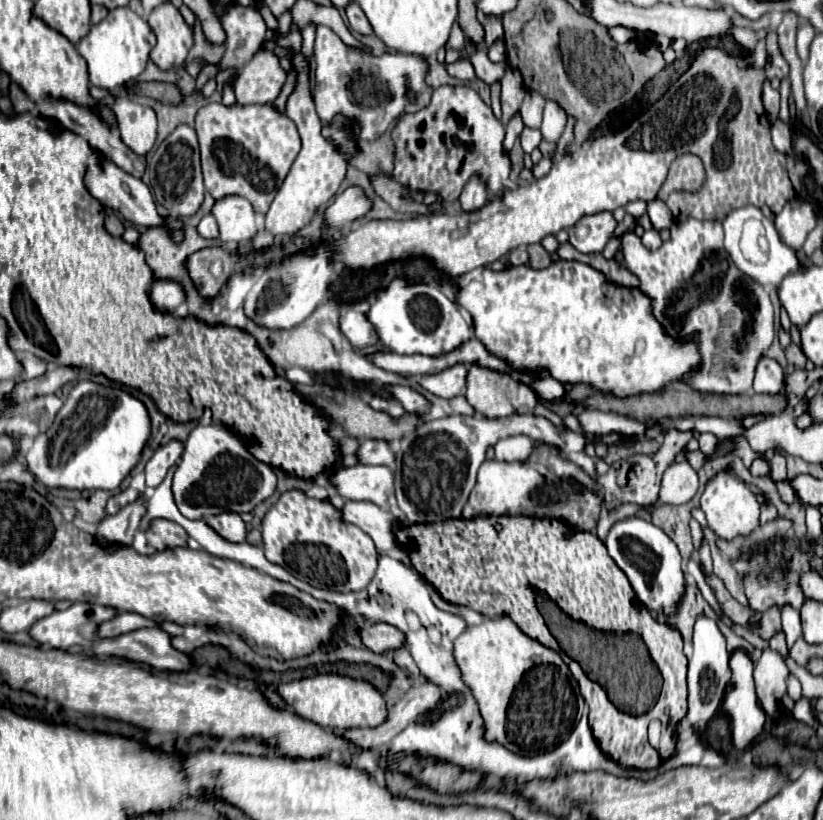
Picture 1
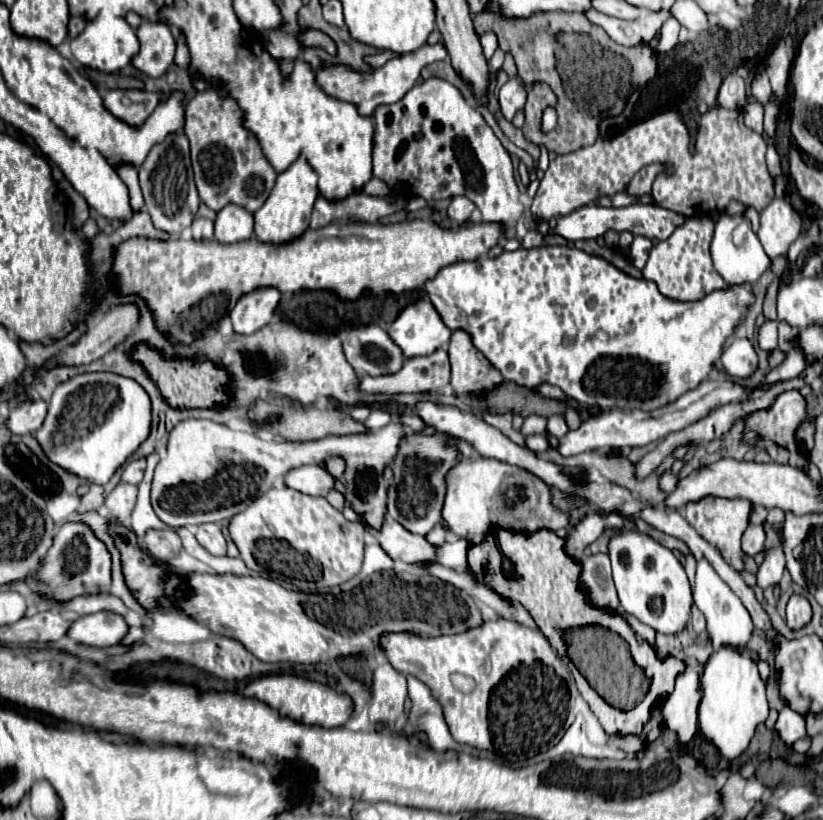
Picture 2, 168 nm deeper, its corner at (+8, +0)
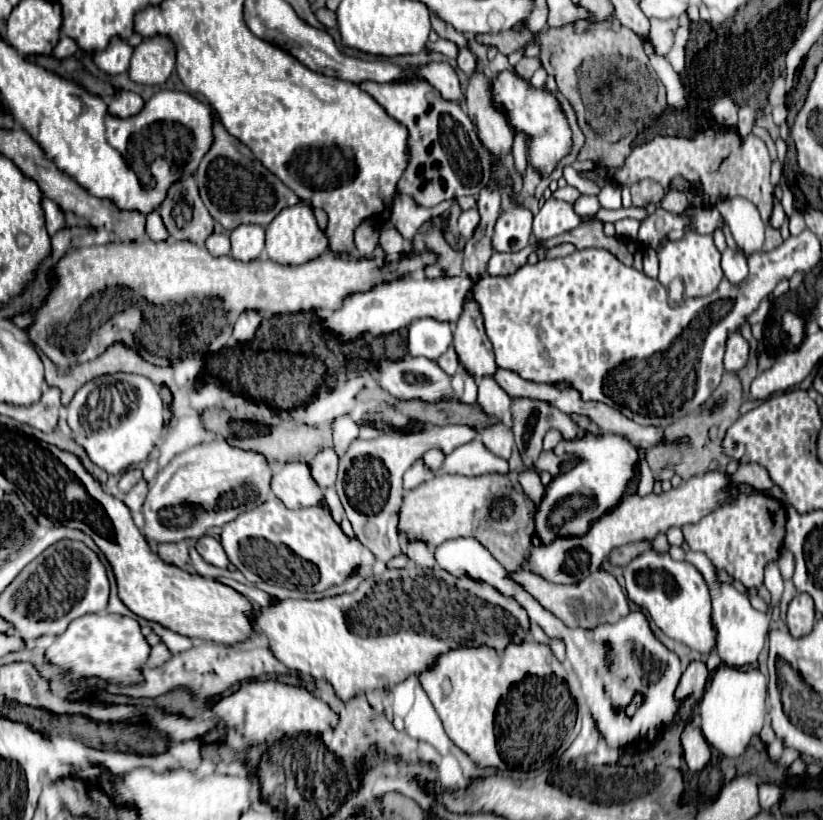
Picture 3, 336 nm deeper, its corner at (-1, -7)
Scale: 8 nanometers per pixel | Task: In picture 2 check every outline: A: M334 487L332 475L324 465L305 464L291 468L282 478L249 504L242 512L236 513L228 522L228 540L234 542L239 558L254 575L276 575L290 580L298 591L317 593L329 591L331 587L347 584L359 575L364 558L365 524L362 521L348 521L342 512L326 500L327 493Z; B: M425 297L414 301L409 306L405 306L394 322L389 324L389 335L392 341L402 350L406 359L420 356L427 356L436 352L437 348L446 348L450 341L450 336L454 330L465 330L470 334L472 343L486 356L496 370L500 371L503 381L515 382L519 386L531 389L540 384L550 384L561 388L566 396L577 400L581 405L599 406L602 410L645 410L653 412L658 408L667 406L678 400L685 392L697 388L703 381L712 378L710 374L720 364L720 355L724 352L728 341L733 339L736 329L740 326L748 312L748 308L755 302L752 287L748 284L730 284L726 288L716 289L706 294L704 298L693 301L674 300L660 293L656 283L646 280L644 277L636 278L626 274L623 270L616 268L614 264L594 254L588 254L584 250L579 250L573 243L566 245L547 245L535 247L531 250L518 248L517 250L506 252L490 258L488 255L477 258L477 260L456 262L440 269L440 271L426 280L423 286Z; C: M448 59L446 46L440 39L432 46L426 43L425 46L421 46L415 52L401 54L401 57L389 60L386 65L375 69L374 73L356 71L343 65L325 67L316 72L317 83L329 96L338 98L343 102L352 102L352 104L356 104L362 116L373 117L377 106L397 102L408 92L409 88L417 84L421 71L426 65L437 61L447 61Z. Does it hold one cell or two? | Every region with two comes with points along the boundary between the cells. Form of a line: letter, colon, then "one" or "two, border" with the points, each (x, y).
A: two, border (284, 476), (282, 482), (287, 487), (306, 495), (324, 497)
B: two, border (426, 297), (443, 323), (451, 331)
C: one

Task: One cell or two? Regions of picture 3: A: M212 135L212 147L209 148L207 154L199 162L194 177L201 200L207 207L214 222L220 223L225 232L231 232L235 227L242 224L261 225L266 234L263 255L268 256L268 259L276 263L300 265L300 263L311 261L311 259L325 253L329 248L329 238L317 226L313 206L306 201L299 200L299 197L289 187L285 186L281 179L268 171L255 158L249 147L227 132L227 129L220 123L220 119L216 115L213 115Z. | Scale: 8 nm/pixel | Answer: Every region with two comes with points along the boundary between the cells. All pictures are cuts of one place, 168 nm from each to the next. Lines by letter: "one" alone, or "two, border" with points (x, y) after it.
A: two, border (299, 201), (285, 206), (263, 227)

